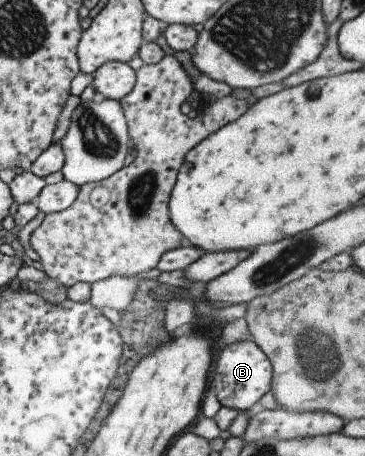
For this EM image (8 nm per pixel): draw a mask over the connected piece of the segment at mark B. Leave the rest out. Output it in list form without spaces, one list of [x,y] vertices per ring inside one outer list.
[[[251,339],[226,345],[219,352],[209,383],[215,389],[215,397],[221,406],[240,413],[257,407],[261,396],[270,390],[271,378],[271,363]]]

